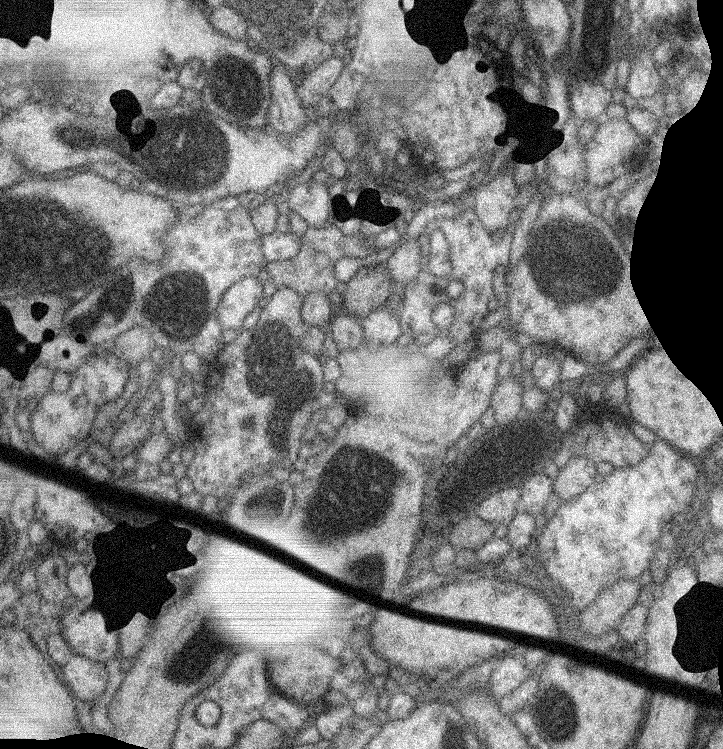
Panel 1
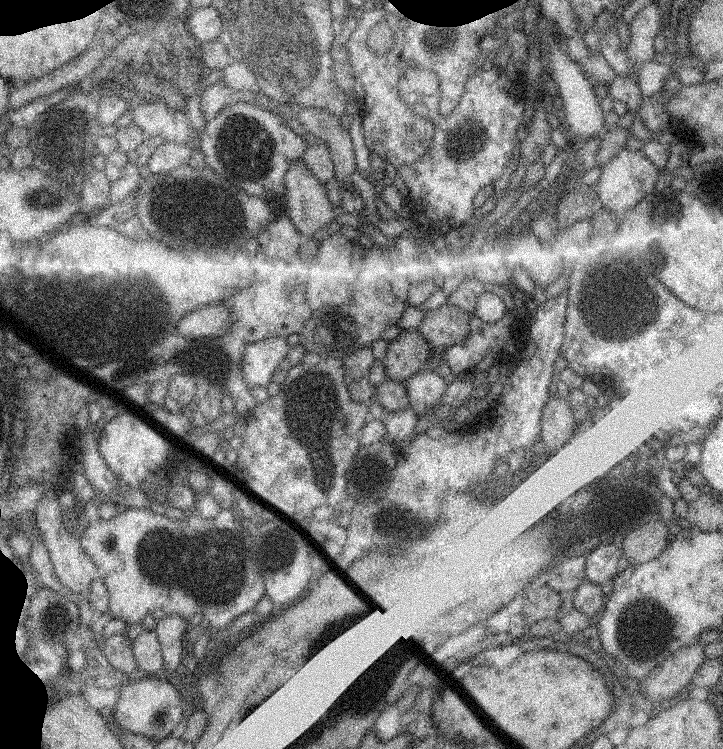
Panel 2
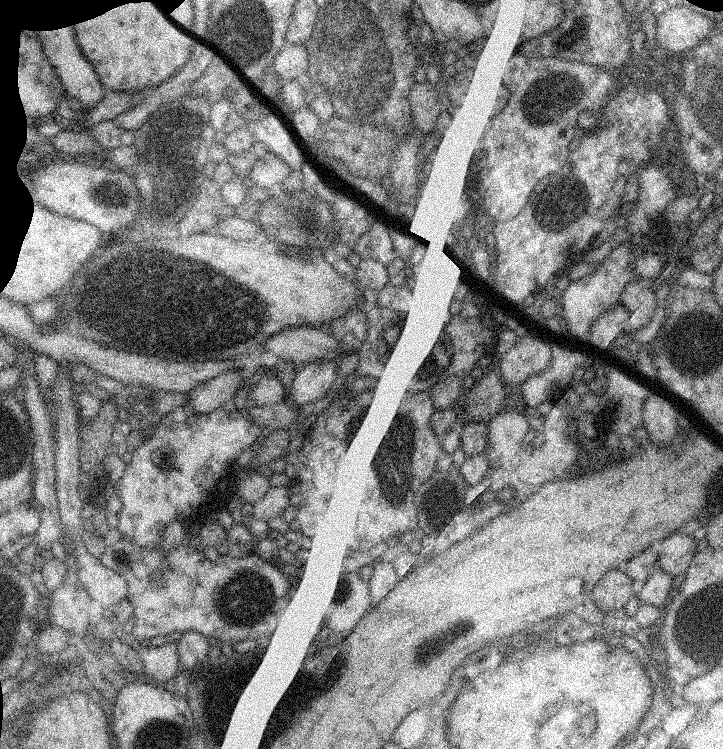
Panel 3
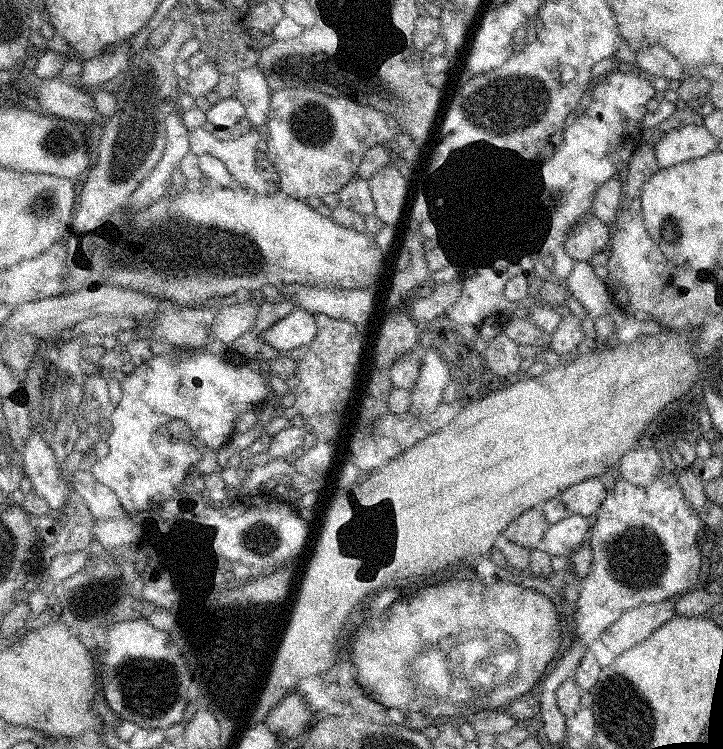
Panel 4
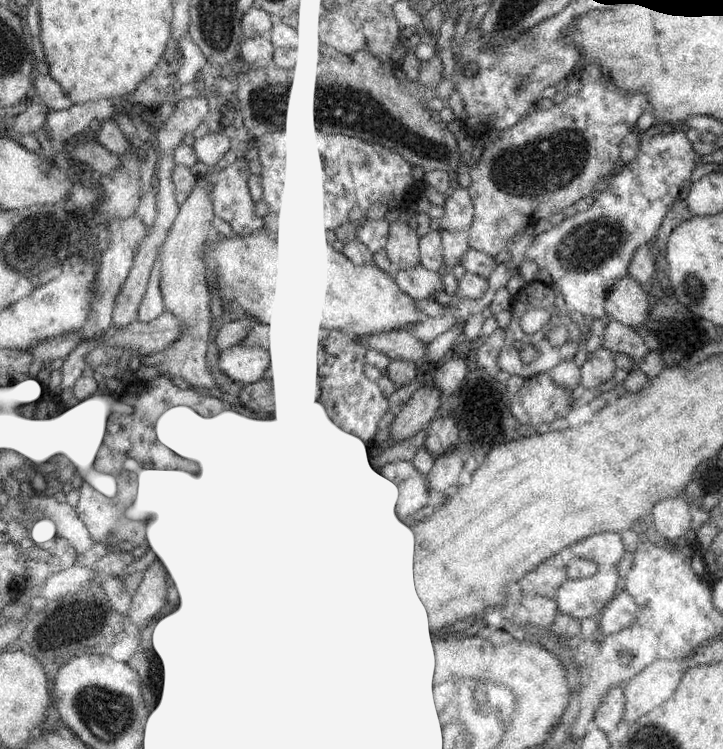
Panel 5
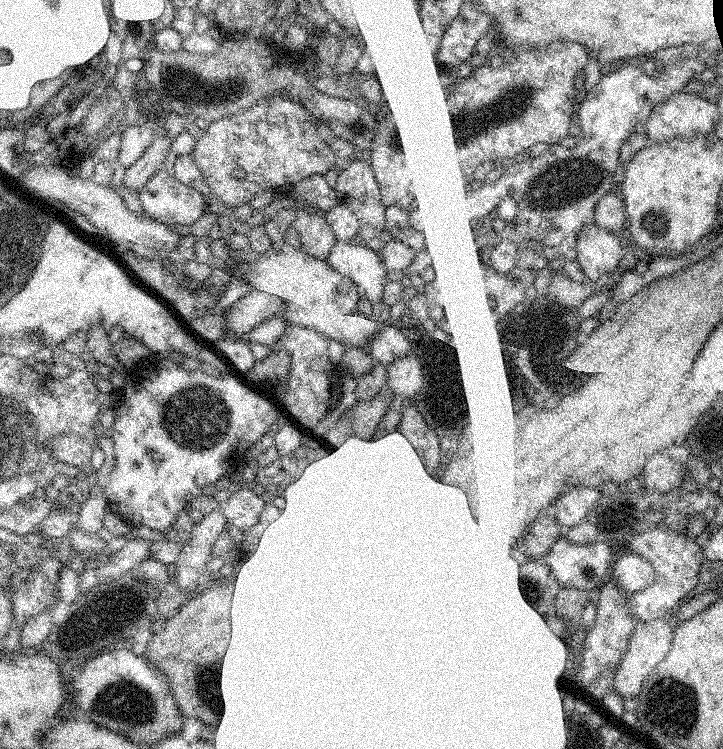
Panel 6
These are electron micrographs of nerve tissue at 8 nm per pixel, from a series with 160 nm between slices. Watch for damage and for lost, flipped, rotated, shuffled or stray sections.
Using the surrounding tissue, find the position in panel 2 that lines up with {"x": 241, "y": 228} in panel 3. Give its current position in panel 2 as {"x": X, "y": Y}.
{"x": 138, "y": 221}

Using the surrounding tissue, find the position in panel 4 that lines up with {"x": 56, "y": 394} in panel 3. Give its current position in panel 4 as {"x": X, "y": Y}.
{"x": 43, "y": 343}

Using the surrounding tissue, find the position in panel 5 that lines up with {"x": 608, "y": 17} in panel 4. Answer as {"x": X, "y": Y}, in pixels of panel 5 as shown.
{"x": 644, "y": 69}

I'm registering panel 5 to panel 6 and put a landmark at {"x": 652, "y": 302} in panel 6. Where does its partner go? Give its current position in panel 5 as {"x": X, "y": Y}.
{"x": 694, "y": 368}

